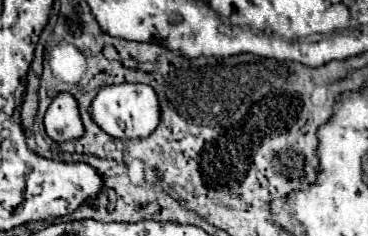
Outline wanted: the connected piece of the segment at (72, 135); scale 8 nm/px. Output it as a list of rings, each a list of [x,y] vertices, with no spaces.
[[[61,92],[45,114],[45,132],[55,142],[67,142],[81,138],[85,134],[83,120],[79,114],[79,104],[69,92]]]

